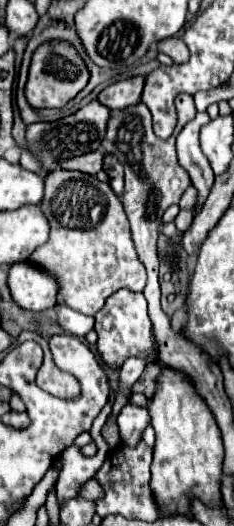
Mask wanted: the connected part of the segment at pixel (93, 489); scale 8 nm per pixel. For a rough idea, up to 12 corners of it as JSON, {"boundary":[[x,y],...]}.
{"boundary":[[95,479],[81,487],[77,497],[95,499],[103,497],[103,489]]}

